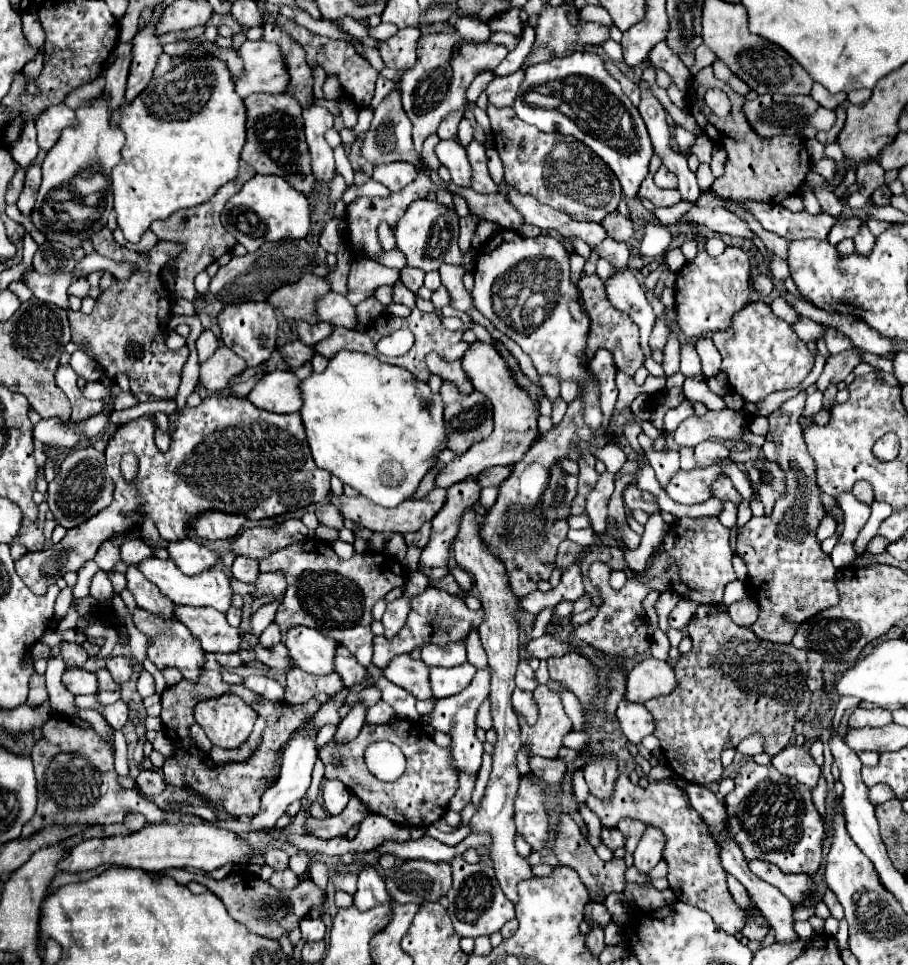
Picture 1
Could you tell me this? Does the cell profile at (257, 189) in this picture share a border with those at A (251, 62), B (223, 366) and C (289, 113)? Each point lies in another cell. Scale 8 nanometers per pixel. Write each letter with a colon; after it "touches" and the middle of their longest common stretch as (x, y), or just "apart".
A: apart
B: apart
C: touches (286, 180)

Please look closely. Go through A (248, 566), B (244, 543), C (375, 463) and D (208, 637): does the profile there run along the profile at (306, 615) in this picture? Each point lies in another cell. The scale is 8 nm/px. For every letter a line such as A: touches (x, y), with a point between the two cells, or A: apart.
A: touches (257, 565)
B: touches (281, 548)
C: apart
D: apart

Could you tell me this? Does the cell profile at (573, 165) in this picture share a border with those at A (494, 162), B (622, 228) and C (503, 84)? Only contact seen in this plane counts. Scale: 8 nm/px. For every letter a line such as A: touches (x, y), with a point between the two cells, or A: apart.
A: touches (501, 161)
B: touches (607, 215)
C: touches (499, 106)

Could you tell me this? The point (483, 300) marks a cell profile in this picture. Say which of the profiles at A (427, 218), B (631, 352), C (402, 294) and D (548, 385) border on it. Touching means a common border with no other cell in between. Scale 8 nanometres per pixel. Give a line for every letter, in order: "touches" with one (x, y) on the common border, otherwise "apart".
A: touches (475, 262)
B: touches (588, 333)
C: apart
D: touches (551, 375)

